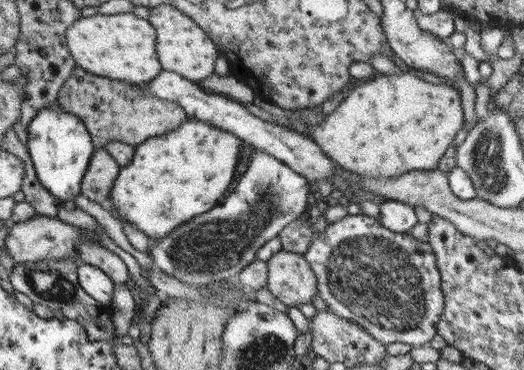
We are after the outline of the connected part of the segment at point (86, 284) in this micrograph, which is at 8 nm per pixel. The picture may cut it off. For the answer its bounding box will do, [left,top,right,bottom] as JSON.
[76,263,114,307]

